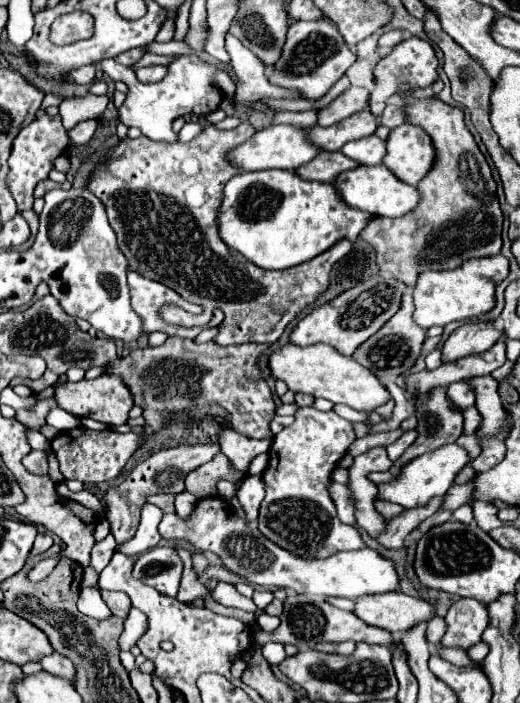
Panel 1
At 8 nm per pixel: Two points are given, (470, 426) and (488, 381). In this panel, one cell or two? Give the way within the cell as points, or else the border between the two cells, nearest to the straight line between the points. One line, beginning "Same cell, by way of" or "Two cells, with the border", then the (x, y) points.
Two cells, with the border (475, 405), (479, 409), (480, 415), (483, 417), (481, 427), (478, 429), (478, 431)

